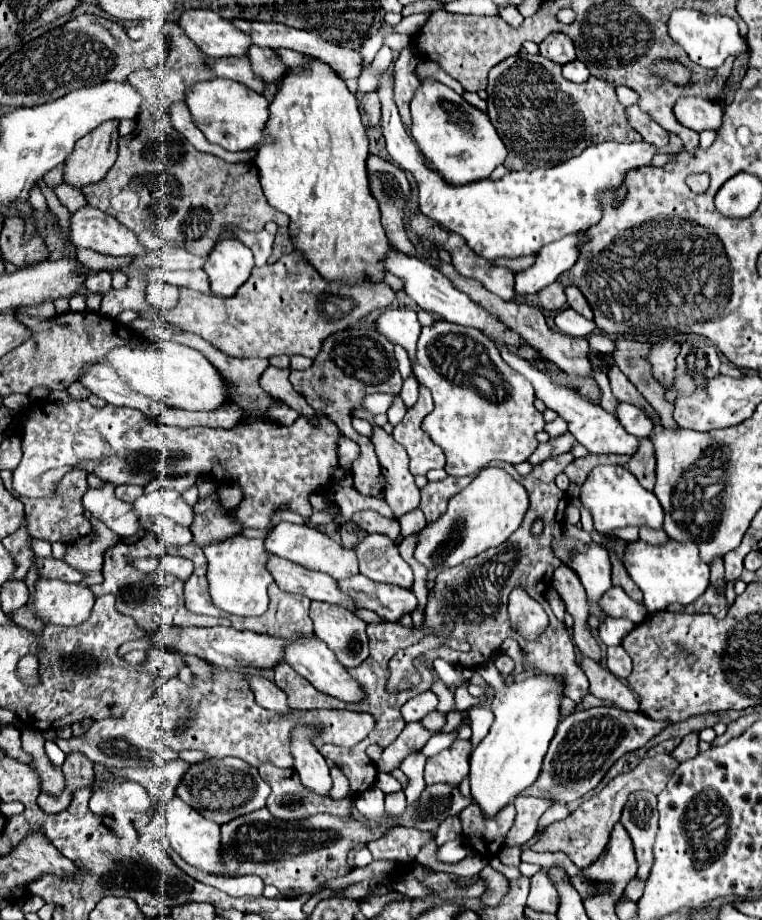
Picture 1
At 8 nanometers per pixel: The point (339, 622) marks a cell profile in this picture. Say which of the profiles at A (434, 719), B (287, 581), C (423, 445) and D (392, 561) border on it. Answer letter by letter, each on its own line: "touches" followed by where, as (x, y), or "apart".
A: apart
B: touches (335, 605)
C: apart
D: apart

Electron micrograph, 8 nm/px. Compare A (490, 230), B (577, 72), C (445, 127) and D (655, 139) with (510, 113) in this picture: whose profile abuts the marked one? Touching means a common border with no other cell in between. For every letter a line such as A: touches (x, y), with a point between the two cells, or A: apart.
A: touches (576, 156)
B: touches (571, 80)
C: touches (498, 136)
D: touches (632, 126)

